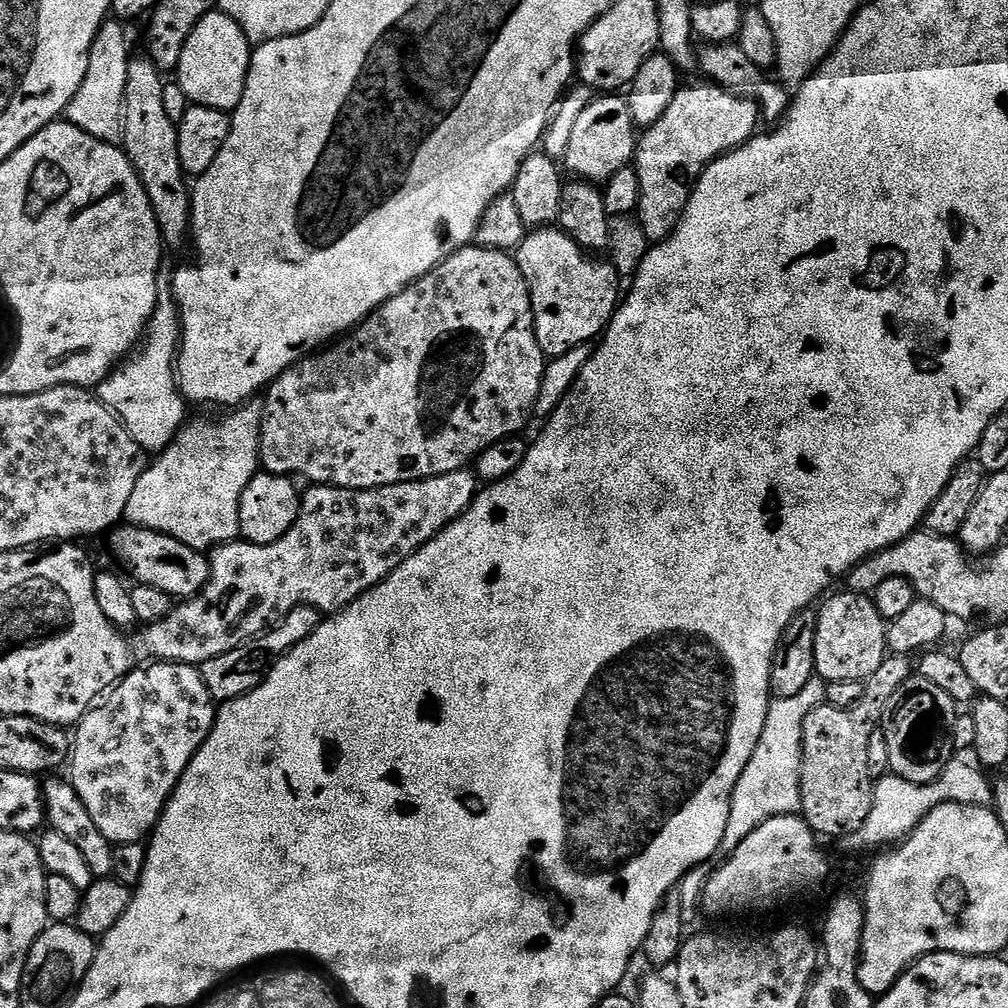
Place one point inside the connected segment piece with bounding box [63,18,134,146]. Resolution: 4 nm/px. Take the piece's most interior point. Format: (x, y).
(98, 108)

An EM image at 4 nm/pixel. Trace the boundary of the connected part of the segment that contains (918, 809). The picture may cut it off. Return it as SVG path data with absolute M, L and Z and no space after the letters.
M954 758L944 767L942 774L934 782L919 784L906 782L906 778L888 774L883 777L884 784L884 840L885 845L896 846L908 836L940 804L992 804L993 781L988 781L989 773L975 763L967 764Z

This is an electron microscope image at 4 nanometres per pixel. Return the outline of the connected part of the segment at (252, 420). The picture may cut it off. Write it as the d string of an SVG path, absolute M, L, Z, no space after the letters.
M249 402L237 407L235 410L229 411L227 414L220 414L217 420L189 419L175 438L173 438L171 446L159 453L159 455L149 463L148 468L142 474L142 478L138 478L133 492L130 493L130 502L124 511L127 523L137 528L149 528L155 532L164 532L167 536L178 538L178 542L193 545L201 550L211 550L217 548L219 544L228 544L231 540L237 539L237 537L240 536L240 503L242 502L242 490L246 490L246 486L250 486L250 482L262 468L260 463L261 415L261 405L256 402Z

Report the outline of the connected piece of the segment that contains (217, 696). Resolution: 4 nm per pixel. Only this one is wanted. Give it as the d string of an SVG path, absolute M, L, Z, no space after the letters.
M298 606L286 614L281 623L271 627L266 632L261 632L252 640L246 641L234 650L226 650L226 654L218 654L218 658L210 658L199 665L202 682L206 682L206 690L210 690L213 700L223 702L233 700L257 686L268 677L268 669L280 659L284 653L290 651L298 642L306 642L314 630L318 630L322 613L314 606Z

